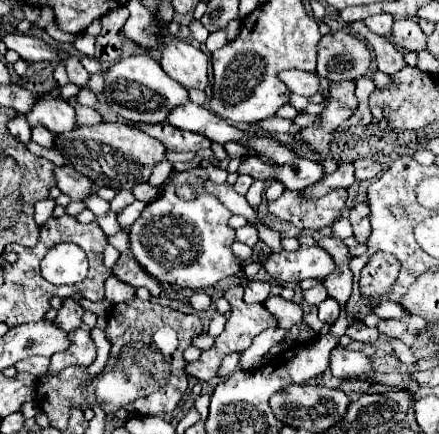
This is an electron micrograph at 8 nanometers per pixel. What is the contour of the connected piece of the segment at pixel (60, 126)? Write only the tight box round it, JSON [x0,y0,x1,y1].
[25,93,77,133]

